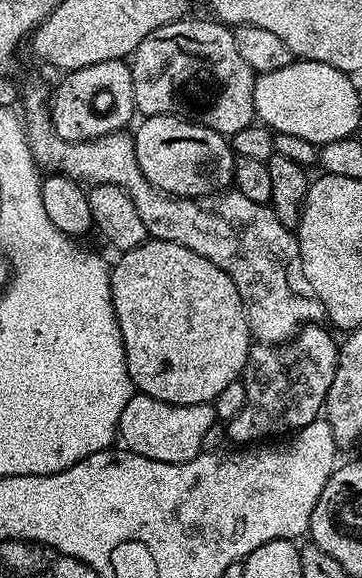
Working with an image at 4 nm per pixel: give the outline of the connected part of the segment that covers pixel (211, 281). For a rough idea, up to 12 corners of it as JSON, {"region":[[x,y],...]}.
{"region":[[148,239],[111,265],[136,390],[205,405],[253,348],[233,279]]}

